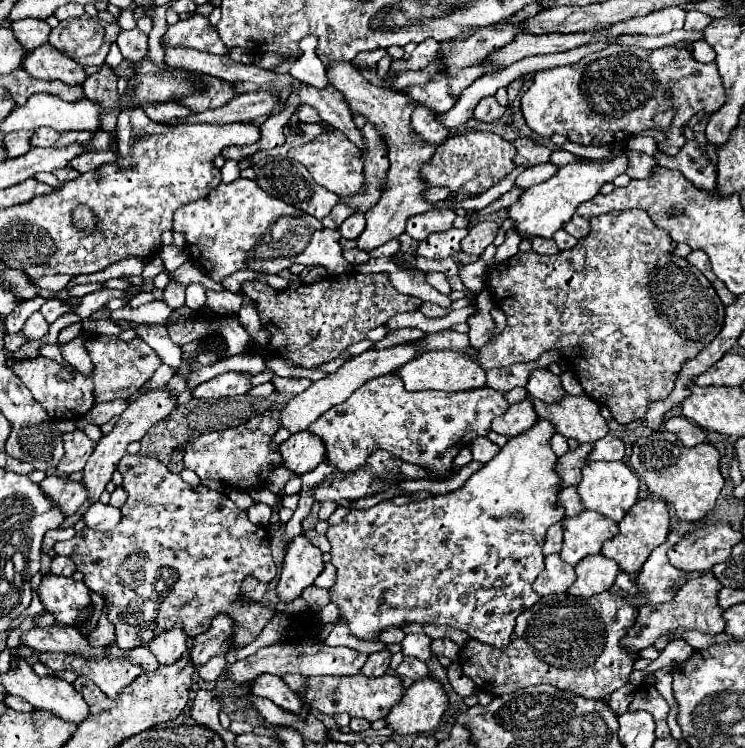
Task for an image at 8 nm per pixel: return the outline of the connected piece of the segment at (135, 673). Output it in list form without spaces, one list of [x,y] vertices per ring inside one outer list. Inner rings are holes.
[[[45,652],[39,655],[39,661],[55,672],[74,671],[77,675],[89,677],[107,697],[117,697],[123,687],[143,673],[139,665],[109,657],[109,653],[103,653],[99,659],[85,659],[79,654]]]

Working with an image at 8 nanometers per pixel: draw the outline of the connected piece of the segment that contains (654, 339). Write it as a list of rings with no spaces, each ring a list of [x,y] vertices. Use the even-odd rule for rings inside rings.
[[[629,209],[629,211],[613,211],[613,213],[605,213],[605,215],[593,217],[591,219],[589,237],[579,239],[579,243],[573,249],[569,249],[569,251],[561,251],[561,253],[551,255],[551,257],[549,255],[537,255],[535,251],[517,253],[511,259],[507,259],[505,263],[495,265],[487,273],[485,287],[487,287],[489,295],[495,299],[497,307],[505,309],[507,327],[493,341],[483,345],[483,349],[479,349],[479,365],[485,371],[489,371],[489,369],[499,369],[499,367],[509,367],[509,365],[515,365],[515,363],[535,361],[543,351],[559,349],[563,353],[561,363],[567,365],[565,369],[573,369],[573,373],[581,381],[585,393],[589,397],[593,397],[597,403],[607,405],[611,415],[613,415],[613,419],[619,425],[627,425],[627,423],[633,423],[637,419],[643,419],[651,401],[665,399],[673,391],[673,385],[675,385],[677,373],[681,371],[681,365],[685,361],[697,357],[697,353],[701,353],[701,349],[705,349],[705,345],[709,345],[713,341],[713,337],[717,337],[717,333],[721,331],[721,325],[723,325],[723,317],[725,317],[725,307],[719,301],[717,293],[713,291],[713,285],[707,281],[707,277],[701,271],[693,269],[693,265],[689,265],[687,259],[677,257],[675,255],[675,247],[677,247],[677,243],[665,231],[657,229],[645,211]]]

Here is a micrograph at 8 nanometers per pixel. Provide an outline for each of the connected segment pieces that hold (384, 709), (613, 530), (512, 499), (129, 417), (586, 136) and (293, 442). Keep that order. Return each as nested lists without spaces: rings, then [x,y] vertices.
[[[363,673],[351,677],[309,677],[309,689],[305,689],[305,701],[311,709],[327,715],[349,713],[351,717],[363,717],[367,721],[385,719],[389,709],[397,705],[403,697],[403,683],[393,675],[383,675],[379,679],[369,679]]]
[[[583,511],[575,517],[565,517],[561,525],[565,531],[561,559],[569,565],[577,565],[587,555],[601,553],[601,545],[619,533],[617,523],[597,511]]]
[[[539,419],[525,433],[521,433],[519,437],[509,439],[505,443],[505,447],[501,447],[499,453],[491,461],[487,461],[475,475],[471,475],[471,479],[461,489],[445,493],[445,495],[437,495],[433,499],[425,499],[425,501],[419,501],[419,503],[407,503],[407,505],[393,505],[391,501],[383,501],[383,503],[377,503],[371,509],[349,511],[339,525],[329,527],[327,539],[331,543],[331,563],[337,569],[337,581],[331,587],[331,601],[339,605],[341,617],[347,619],[347,625],[349,625],[351,633],[357,635],[359,639],[377,641],[377,637],[379,637],[379,633],[383,629],[387,629],[391,625],[401,627],[403,623],[413,621],[413,623],[421,623],[421,625],[427,625],[427,623],[449,625],[449,627],[461,629],[469,637],[473,637],[477,641],[483,641],[483,643],[489,643],[493,647],[509,645],[509,639],[511,639],[511,633],[513,633],[513,627],[515,627],[515,619],[525,609],[529,609],[531,605],[535,605],[541,599],[531,589],[531,585],[533,585],[533,581],[537,579],[537,575],[543,569],[543,553],[541,553],[541,549],[543,549],[543,541],[545,541],[547,529],[565,517],[565,509],[561,509],[559,499],[557,499],[559,489],[561,489],[561,479],[559,479],[559,475],[555,471],[557,457],[555,457],[551,445],[549,445],[553,433],[555,433],[553,423],[545,421],[545,419]]]
[[[167,387],[163,389],[157,389],[157,391],[149,391],[145,395],[139,395],[127,409],[125,413],[117,419],[113,431],[109,435],[103,435],[95,447],[95,451],[91,453],[85,469],[83,469],[83,483],[85,487],[89,489],[89,499],[91,501],[99,501],[99,495],[105,491],[105,485],[111,481],[111,475],[113,471],[117,469],[119,465],[119,459],[125,455],[127,451],[127,445],[133,443],[133,441],[139,441],[157,421],[165,419],[173,409],[177,407],[177,401],[175,401],[175,395],[171,395],[167,391]]]
[[[613,43],[575,65],[535,73],[533,85],[521,97],[521,111],[527,125],[541,137],[559,133],[581,145],[613,145],[647,129],[661,131],[653,123],[655,115],[675,109],[665,141],[657,143],[657,149],[677,155],[685,145],[683,127],[687,121],[703,109],[717,113],[723,103],[725,87],[715,63],[695,61],[685,47],[641,49]]]
[[[301,431],[291,435],[281,447],[283,465],[293,471],[295,475],[303,475],[307,471],[313,471],[323,459],[325,459],[325,447],[321,445],[321,439],[317,439],[309,431]]]

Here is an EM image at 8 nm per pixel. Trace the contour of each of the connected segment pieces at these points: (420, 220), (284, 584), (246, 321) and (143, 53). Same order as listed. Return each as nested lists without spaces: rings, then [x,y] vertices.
[[[433,209],[429,213],[421,213],[415,215],[407,221],[407,233],[415,239],[415,241],[423,241],[427,239],[431,233],[441,233],[453,227],[453,219],[455,219],[455,211],[451,209]]]
[[[305,535],[289,541],[279,577],[279,597],[291,601],[303,593],[305,587],[313,585],[315,577],[323,571],[323,553]]]
[[[241,295],[243,297],[243,303],[241,303],[241,309],[239,309],[239,321],[241,325],[247,329],[247,333],[259,343],[259,345],[267,345],[269,339],[267,339],[267,333],[259,321],[259,315],[255,311],[255,305],[253,301],[247,297],[247,295]]]
[[[137,27],[131,31],[121,31],[117,37],[117,45],[125,59],[141,61],[147,57],[147,35],[141,33]]]

